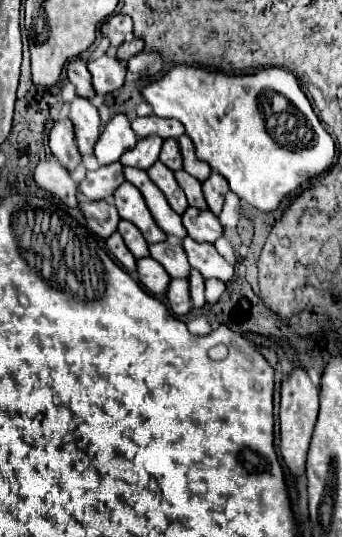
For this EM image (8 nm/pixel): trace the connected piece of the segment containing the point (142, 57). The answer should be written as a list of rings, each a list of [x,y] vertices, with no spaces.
[[[140,52],[138,56],[132,56],[128,60],[128,70],[130,72],[144,72],[146,76],[154,76],[162,70],[164,62],[162,58],[158,56],[158,52]]]

